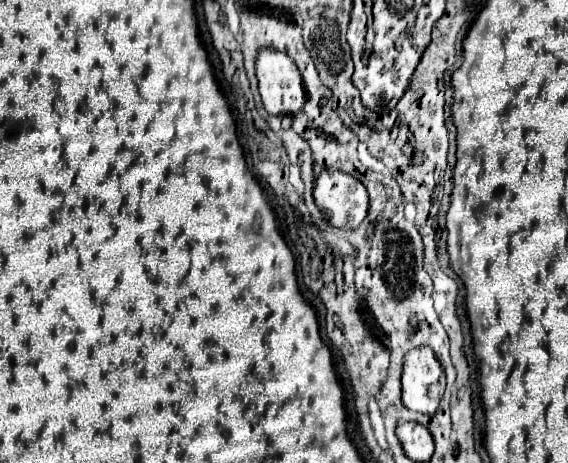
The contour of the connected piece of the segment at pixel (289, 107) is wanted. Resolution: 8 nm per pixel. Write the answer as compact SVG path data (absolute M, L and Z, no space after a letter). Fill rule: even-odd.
M261 48L255 60L259 94L269 114L295 114L305 104L305 90L297 64L275 48Z

